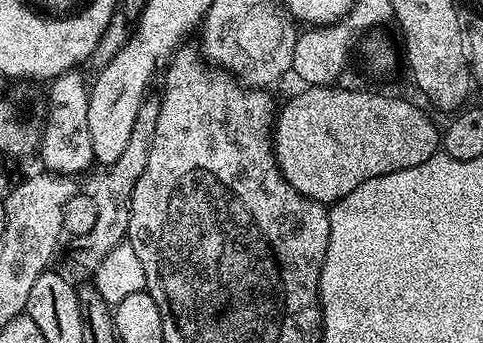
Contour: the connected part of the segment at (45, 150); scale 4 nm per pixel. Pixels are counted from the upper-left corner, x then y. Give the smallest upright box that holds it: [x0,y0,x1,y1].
[39,69,94,176]

